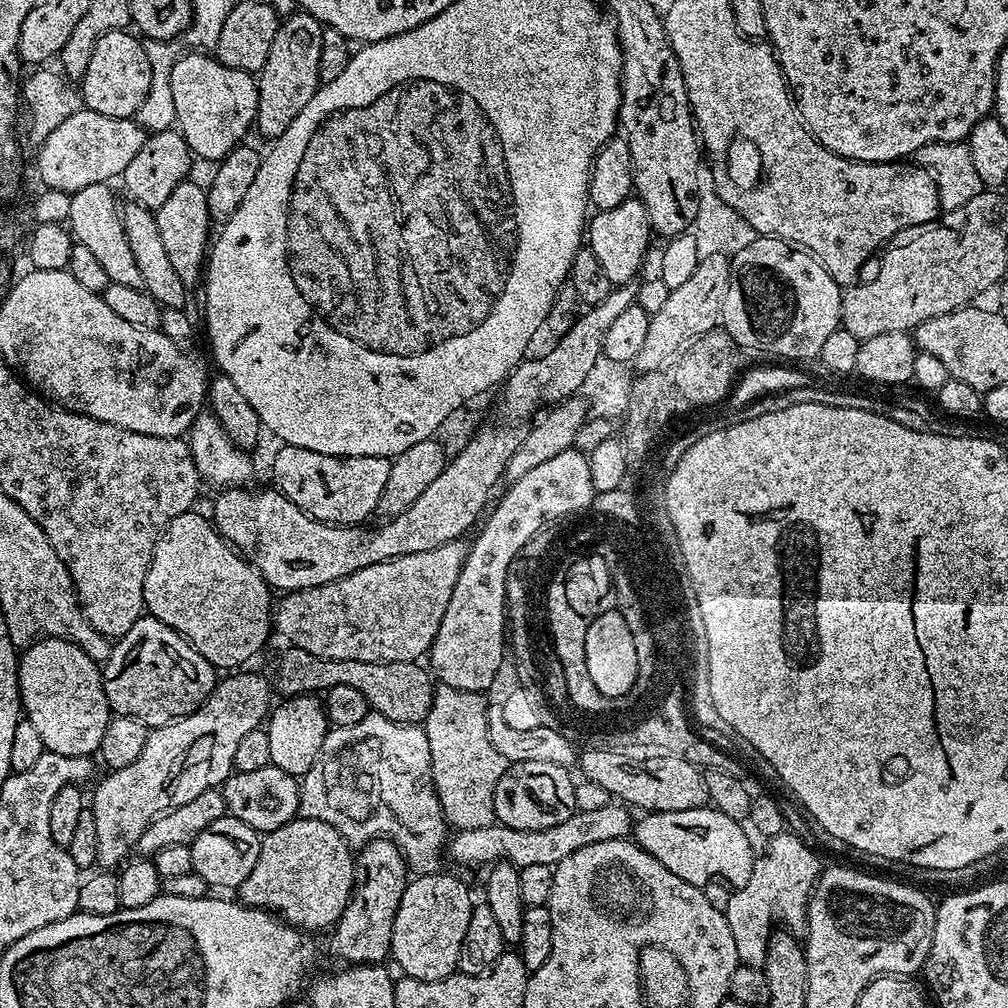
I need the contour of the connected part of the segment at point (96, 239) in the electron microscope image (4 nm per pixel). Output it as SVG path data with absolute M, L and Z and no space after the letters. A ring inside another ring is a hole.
M95 184L71 193L70 218L66 227L72 233L75 243L86 246L92 251L102 270L106 270L111 283L143 288L138 262L134 262L134 254L126 238L122 208L119 203L116 205L116 196L110 189L108 184Z

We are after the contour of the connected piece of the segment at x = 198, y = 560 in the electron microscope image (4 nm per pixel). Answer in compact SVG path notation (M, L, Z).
M196 510L178 514L178 518L166 526L162 538L158 538L154 558L146 570L144 607L147 615L162 621L192 643L194 650L198 650L198 654L202 654L202 658L206 658L213 668L236 670L247 665L244 663L267 642L274 596L271 596L270 586L260 573L221 536L215 523L204 516L199 516Z

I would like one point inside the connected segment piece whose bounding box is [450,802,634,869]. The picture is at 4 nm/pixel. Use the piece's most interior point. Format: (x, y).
(487, 845)

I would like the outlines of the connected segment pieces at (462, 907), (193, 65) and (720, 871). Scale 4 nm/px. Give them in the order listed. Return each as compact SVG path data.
M420 874L409 879L402 894L402 902L398 902L398 914L394 914L394 930L392 931L391 959L401 968L404 976L422 982L434 982L451 976L460 966L462 937L466 935L466 926L470 923L470 914L474 907L474 899L468 888L460 880L441 874Z
M193 50L191 52L184 53L183 56L179 57L176 63L174 63L174 68L171 71L170 79L171 93L174 96L174 114L176 115L175 127L184 136L185 142L188 143L188 149L192 151L193 157L199 158L200 156L204 160L212 160L211 162L219 162L228 156L234 149L241 144L245 139L244 136L249 131L253 131L256 122L256 111L258 110L258 80L255 75L251 72L243 72L242 70L234 70L230 66L226 66L217 60L215 55L205 54L200 50Z
M705 806L677 812L650 812L645 820L635 825L634 839L646 849L670 874L678 874L682 882L708 886L715 876L721 876L733 889L750 882L756 856L744 833L745 825L739 820L726 818L717 808Z

